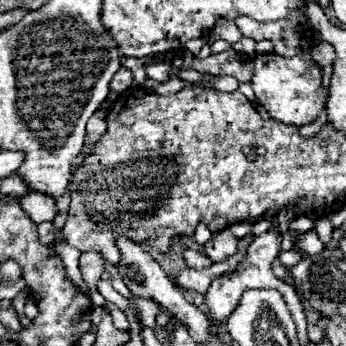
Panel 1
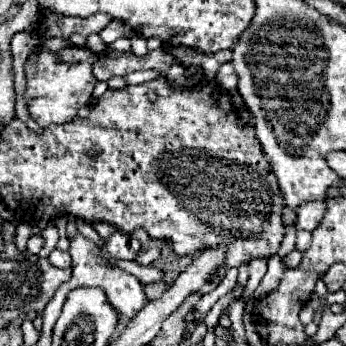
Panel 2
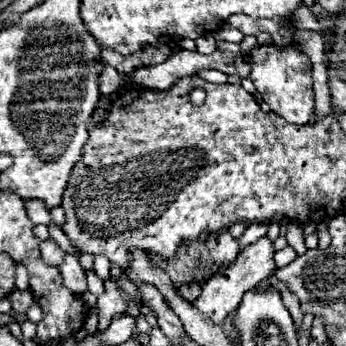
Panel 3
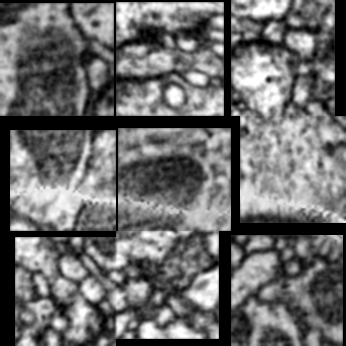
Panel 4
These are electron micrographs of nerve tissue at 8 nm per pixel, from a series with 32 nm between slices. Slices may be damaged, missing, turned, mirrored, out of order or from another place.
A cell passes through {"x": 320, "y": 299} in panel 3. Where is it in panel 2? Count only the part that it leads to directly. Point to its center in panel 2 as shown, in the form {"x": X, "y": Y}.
{"x": 2, "y": 290}

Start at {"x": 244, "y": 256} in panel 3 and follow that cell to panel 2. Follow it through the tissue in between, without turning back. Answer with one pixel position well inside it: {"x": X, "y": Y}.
{"x": 89, "y": 269}

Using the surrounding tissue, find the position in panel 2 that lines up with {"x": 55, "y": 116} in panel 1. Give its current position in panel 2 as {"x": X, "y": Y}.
{"x": 287, "y": 112}

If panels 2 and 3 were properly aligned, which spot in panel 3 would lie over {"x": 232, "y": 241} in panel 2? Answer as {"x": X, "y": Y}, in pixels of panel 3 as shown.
{"x": 116, "y": 236}

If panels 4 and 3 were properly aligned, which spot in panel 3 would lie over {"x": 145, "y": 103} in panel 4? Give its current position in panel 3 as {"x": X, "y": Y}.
{"x": 166, "y": 107}

